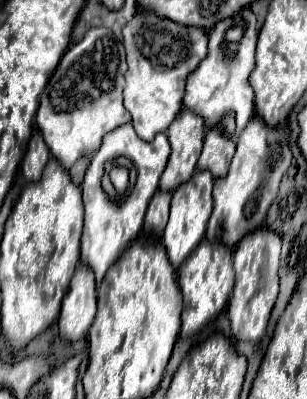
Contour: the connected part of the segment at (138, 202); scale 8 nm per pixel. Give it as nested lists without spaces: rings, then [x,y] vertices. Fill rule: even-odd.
[[[123,125],[123,127],[115,129],[113,133],[109,133],[109,137],[105,137],[105,147],[101,147],[95,153],[95,157],[93,157],[93,161],[91,161],[91,165],[85,173],[85,181],[81,185],[83,205],[85,205],[85,221],[83,221],[83,235],[81,235],[81,261],[85,265],[91,265],[91,269],[95,271],[97,283],[101,283],[101,277],[117,261],[117,257],[123,253],[127,243],[133,241],[141,233],[145,209],[147,209],[153,193],[159,189],[159,177],[161,177],[161,173],[167,165],[169,153],[171,153],[171,147],[169,147],[165,133],[157,133],[153,141],[145,143],[135,135],[131,125]],[[117,157],[131,159],[135,169],[137,169],[137,183],[131,189],[127,201],[119,203],[119,205],[111,203],[111,200],[105,195],[103,187],[101,187],[105,163],[115,161]]]

